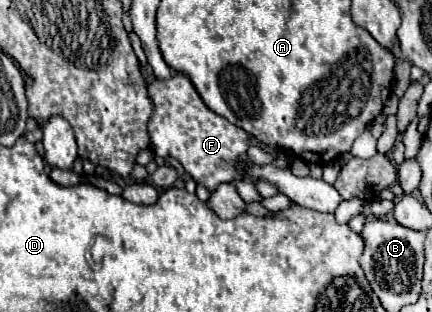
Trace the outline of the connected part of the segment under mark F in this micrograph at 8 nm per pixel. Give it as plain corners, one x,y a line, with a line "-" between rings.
174,73
174,77
168,81
152,79
148,83
148,93
154,103
154,115
150,119
148,133
152,141
152,151
156,155
176,157
186,173
210,191
216,189
216,185
220,183
230,183
236,177
242,177
234,169
234,161
238,157
248,159
248,135
240,127
210,111
186,75

